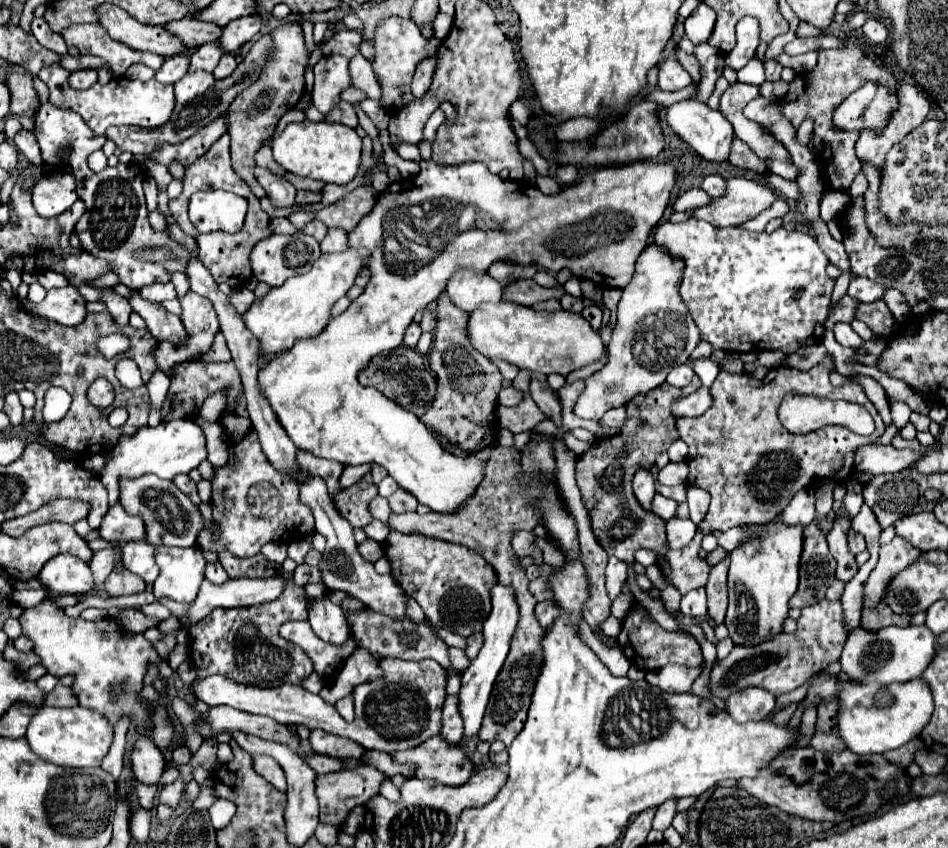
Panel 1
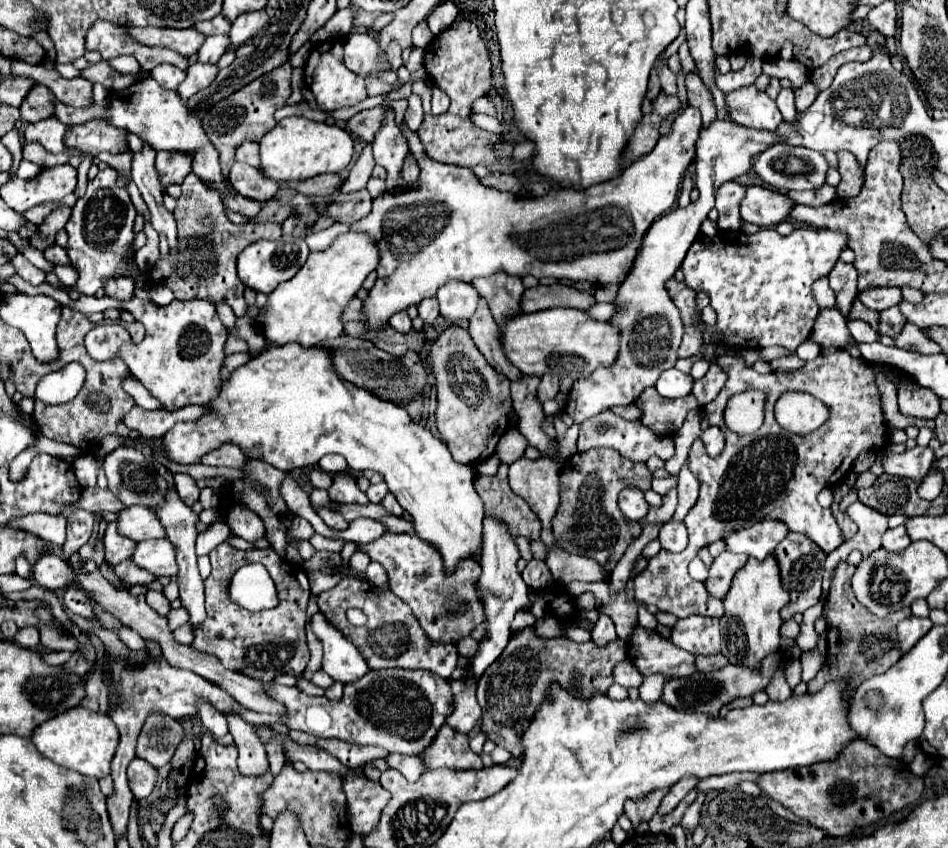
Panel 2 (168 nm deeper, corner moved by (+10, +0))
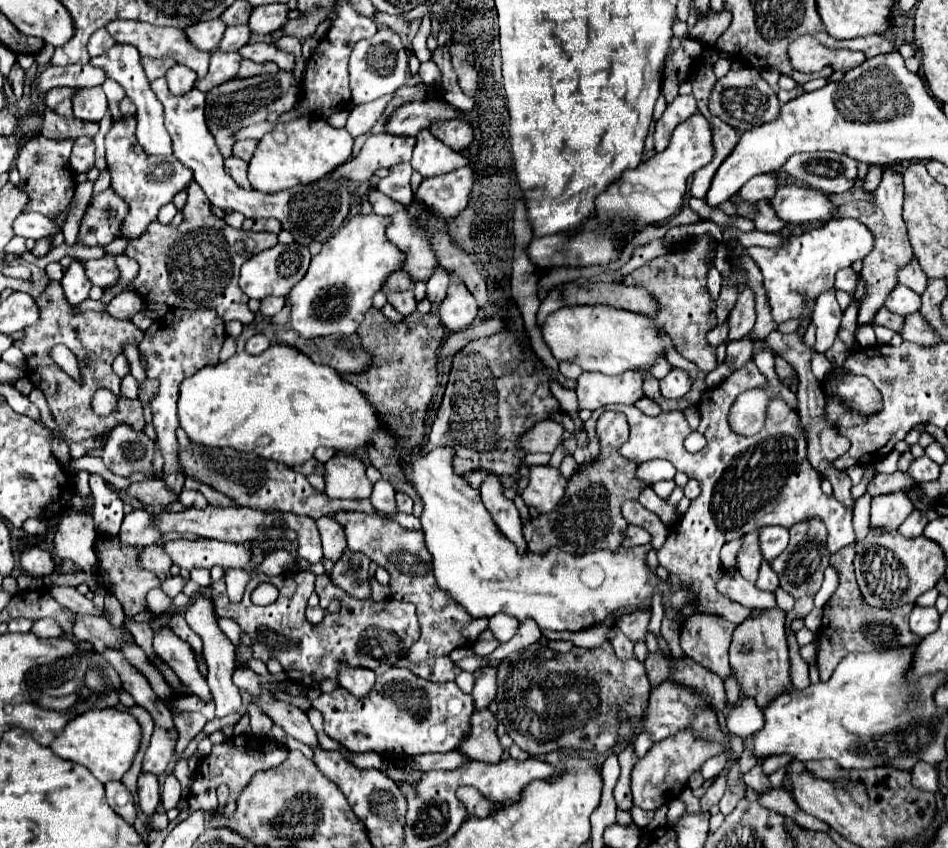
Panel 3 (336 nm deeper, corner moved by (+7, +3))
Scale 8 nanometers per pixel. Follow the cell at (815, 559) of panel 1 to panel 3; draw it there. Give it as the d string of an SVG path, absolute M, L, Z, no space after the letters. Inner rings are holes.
M809 518L809 520L803 520L803 522L797 522L793 524L791 530L791 540L789 540L789 546L785 548L785 552L781 552L773 562L773 570L779 574L779 580L781 580L781 588L787 590L793 598L795 598L795 608L789 612L789 620L795 620L795 618L805 618L811 608L813 608L813 596L819 592L821 588L821 582L823 582L823 574L825 574L825 568L829 566L829 550L827 550L827 528L823 524L823 520L819 518Z

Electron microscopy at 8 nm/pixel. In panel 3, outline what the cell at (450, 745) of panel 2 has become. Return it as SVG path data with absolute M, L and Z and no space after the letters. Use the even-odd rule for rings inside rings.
M489 708L473 714L471 732L459 750L479 762L499 762L503 758L503 748L497 736L497 718Z

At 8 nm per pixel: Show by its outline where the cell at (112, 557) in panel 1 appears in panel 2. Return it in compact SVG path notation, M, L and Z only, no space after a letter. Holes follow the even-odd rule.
M110 521L108 527L106 527L106 533L104 533L104 561L114 567L118 565L120 561L128 559L132 555L132 547L136 543L128 537L122 537L116 533L116 523Z

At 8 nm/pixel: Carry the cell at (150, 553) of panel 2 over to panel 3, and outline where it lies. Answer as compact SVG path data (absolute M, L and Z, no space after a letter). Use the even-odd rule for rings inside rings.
M175 540L165 544L167 554L179 568L245 568L251 562L253 550L243 544L229 544L219 540Z

